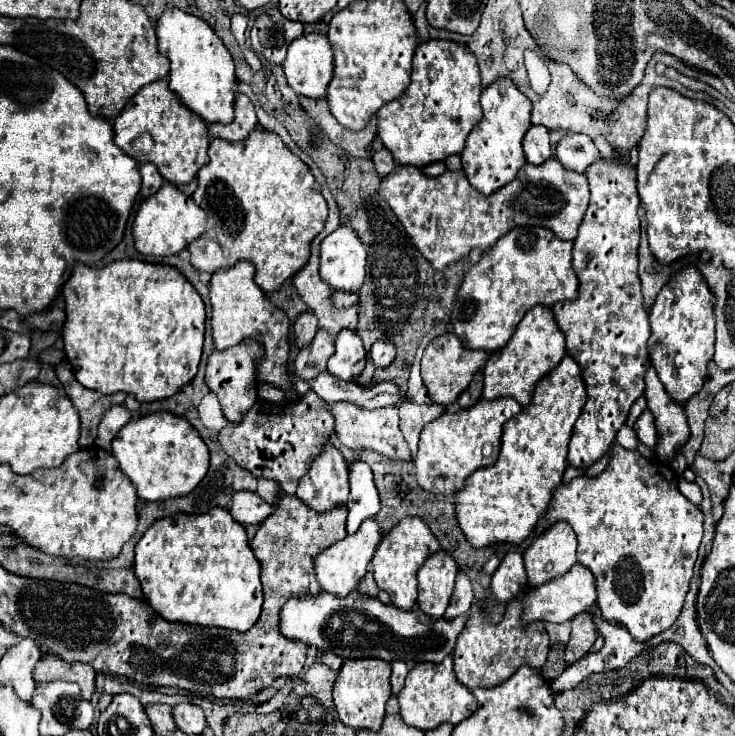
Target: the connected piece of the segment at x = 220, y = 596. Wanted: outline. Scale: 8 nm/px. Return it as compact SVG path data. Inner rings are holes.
M212 508L206 514L184 514L178 512L176 516L166 516L166 518L158 518L140 538L140 542L136 544L136 562L134 562L134 572L136 578L140 580L140 588L146 596L146 600L150 602L152 608L156 608L156 612L160 612L160 616L164 616L164 620L168 622L182 622L182 624L192 624L192 626L222 626L222 628L232 628L238 632L246 632L252 628L252 624L258 620L260 616L260 608L262 608L262 584L260 584L260 564L254 558L254 552L250 550L248 544L248 536L242 524L238 524L236 520L232 520L232 514L226 508Z

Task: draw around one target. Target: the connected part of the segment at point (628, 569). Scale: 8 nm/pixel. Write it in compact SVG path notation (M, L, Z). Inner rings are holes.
M612 444L612 458L602 474L594 478L580 476L570 484L560 484L556 488L550 508L546 516L538 520L536 530L542 532L556 520L570 522L578 536L578 562L592 570L596 578L598 608L602 610L604 620L626 626L638 642L650 640L676 622L688 594L688 584L702 540L704 516L698 506L682 496L678 490L678 474L670 466L652 462L636 450L630 452Z

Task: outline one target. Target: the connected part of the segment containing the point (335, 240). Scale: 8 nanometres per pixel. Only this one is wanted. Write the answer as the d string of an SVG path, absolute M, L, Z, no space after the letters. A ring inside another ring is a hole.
M340 226L322 240L320 278L334 290L358 292L366 274L366 250L350 226Z

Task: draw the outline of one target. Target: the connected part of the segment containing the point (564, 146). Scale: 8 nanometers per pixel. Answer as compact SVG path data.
M568 134L558 142L558 146L554 150L554 156L560 160L560 164L564 164L564 168L584 172L594 160L600 158L600 152L594 146L590 136Z

